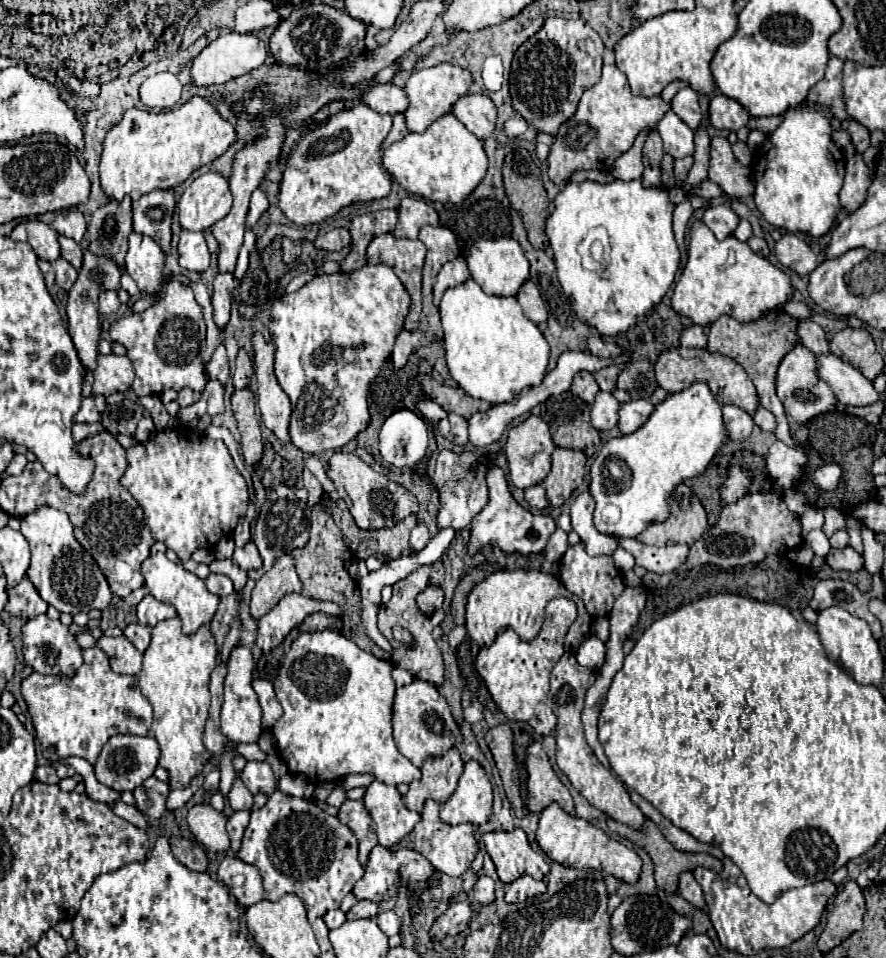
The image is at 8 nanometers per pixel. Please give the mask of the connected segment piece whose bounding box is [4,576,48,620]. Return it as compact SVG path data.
M24 576L22 582L8 592L8 598L10 600L8 600L4 610L12 616L20 616L24 620L30 620L30 618L36 618L40 614L46 614L48 604L40 598L38 590L34 588L34 584L30 582L28 576Z

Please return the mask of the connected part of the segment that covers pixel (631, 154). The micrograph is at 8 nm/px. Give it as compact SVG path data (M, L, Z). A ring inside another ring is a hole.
M642 132L638 136L638 140L634 142L634 146L624 152L616 162L614 162L614 178L618 180L634 180L634 178L640 178L642 176L642 146L644 146L644 138L646 138L646 132Z

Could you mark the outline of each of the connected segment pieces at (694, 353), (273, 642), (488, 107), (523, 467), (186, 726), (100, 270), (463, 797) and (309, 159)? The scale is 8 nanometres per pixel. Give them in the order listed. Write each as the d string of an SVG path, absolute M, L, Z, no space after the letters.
M680 346L680 348L674 348L674 350L662 352L654 370L656 370L656 382L668 394L682 392L682 390L690 388L694 382L700 380L700 382L706 382L710 386L714 398L720 404L742 406L742 410L746 410L750 416L754 416L756 410L758 410L758 404L760 404L758 392L756 392L750 376L732 358L726 358L726 356L720 356L720 354L710 354L704 348L682 348Z
M286 594L268 614L258 620L258 640L256 644L268 652L282 644L288 632L298 626L306 616L314 612L324 612L330 616L340 616L340 606L334 602L322 602L306 598L302 594Z
M484 94L462 96L454 104L452 114L480 140L490 138L494 128L496 128L496 106Z
M530 416L522 424L510 428L508 438L506 438L506 446L504 446L504 454L508 458L510 478L512 478L514 486L516 488L530 488L530 486L540 484L546 478L546 474L550 472L550 454L554 448L556 446L552 442L548 424L540 416Z
M178 616L168 618L166 622L158 622L158 626L152 628L152 640L144 652L144 666L138 678L142 694L154 708L154 722L148 730L148 736L156 738L160 744L160 766L170 772L170 790L188 786L188 782L200 774L208 762L202 734L210 706L208 680L216 664L218 648L210 632L210 624L200 626L200 630L190 636L180 630Z
M84 250L84 262L78 272L78 280L68 292L68 332L72 336L72 342L78 350L78 356L82 364L88 370L94 370L96 358L98 358L98 340L100 340L101 324L98 312L98 297L102 290L118 290L120 288L120 274L122 270L112 258L98 258L96 254L90 254L90 250Z
M470 760L464 764L456 792L440 806L440 818L446 824L486 824L492 814L492 784L484 768Z
M358 104L306 132L292 148L280 182L280 210L286 218L302 226L320 224L344 206L388 196L392 178L382 166L380 146L390 128L390 114L378 114L370 106Z

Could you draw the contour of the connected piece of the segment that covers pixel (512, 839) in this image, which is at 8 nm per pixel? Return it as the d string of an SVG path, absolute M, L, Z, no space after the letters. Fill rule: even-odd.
M516 828L512 832L488 832L482 836L482 840L500 880L506 884L524 874L540 880L550 870L548 862L530 848L526 832L522 828Z

